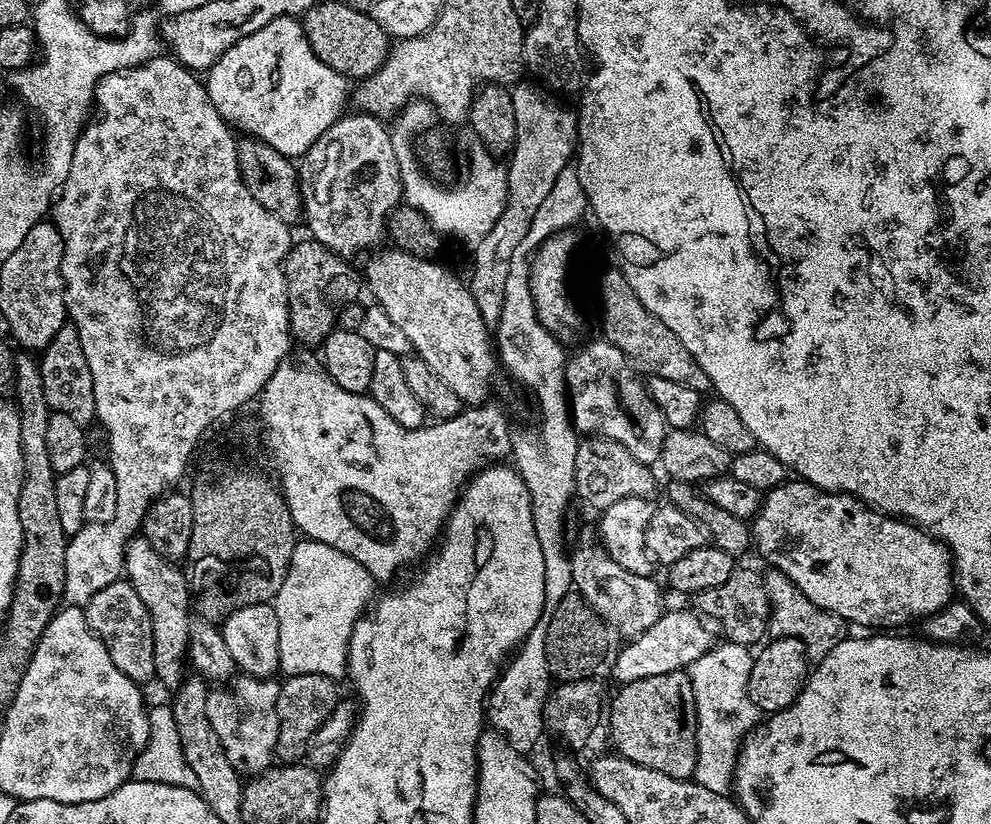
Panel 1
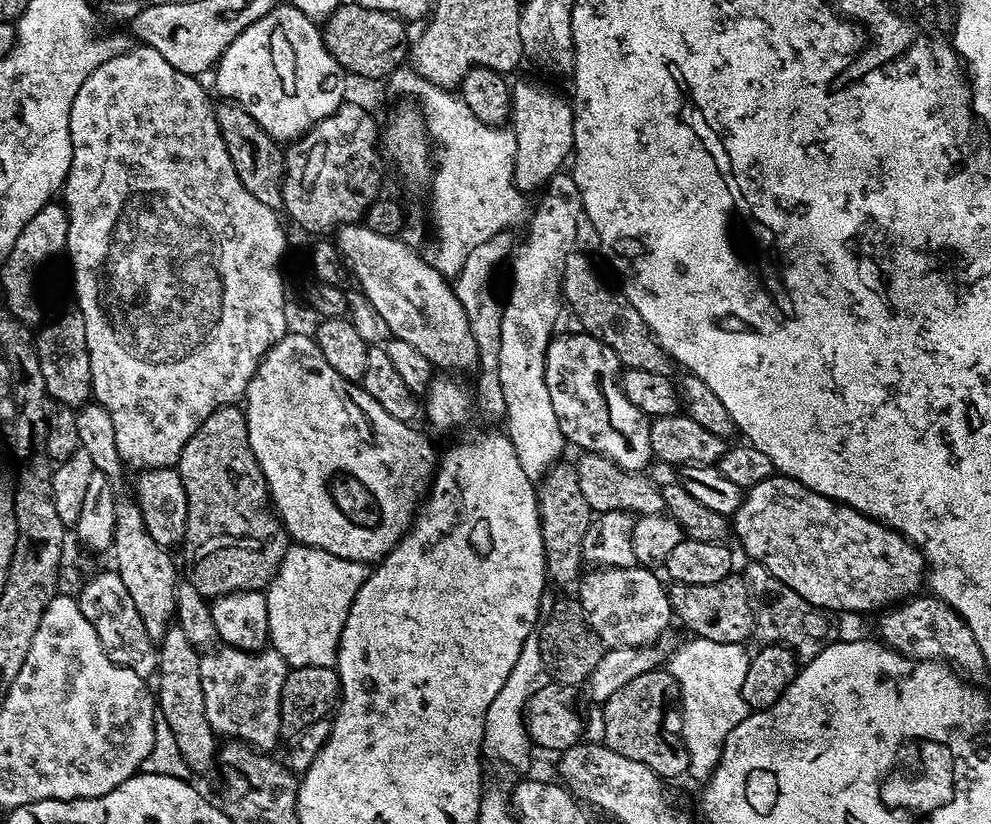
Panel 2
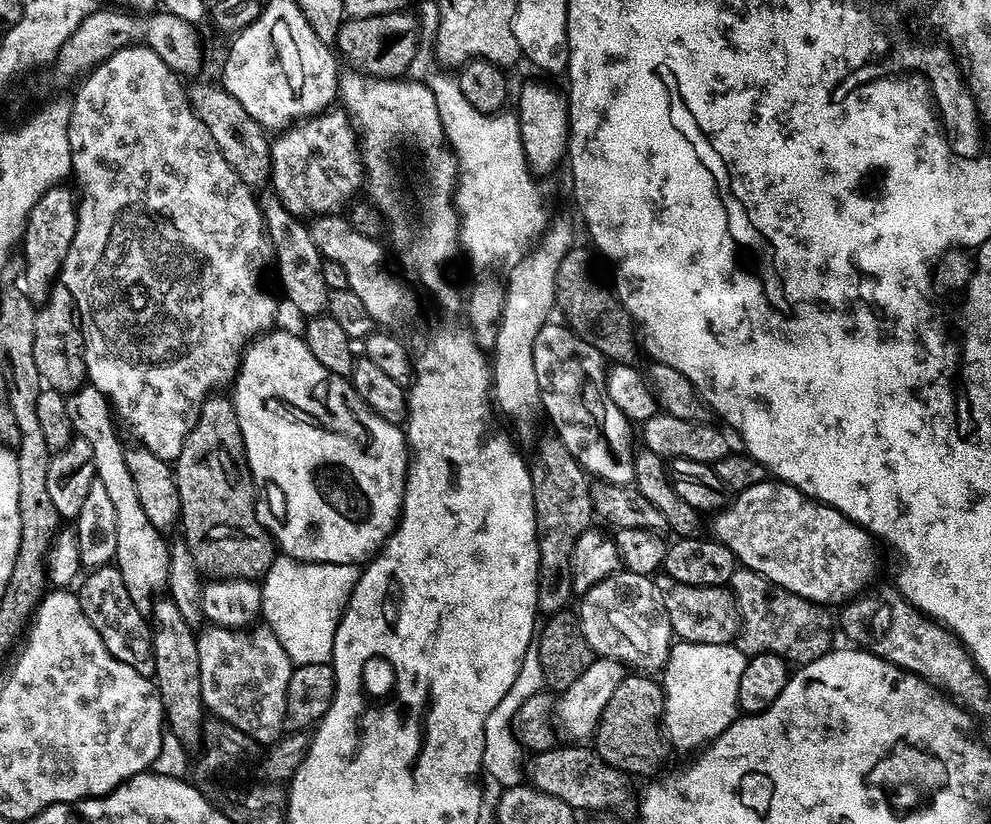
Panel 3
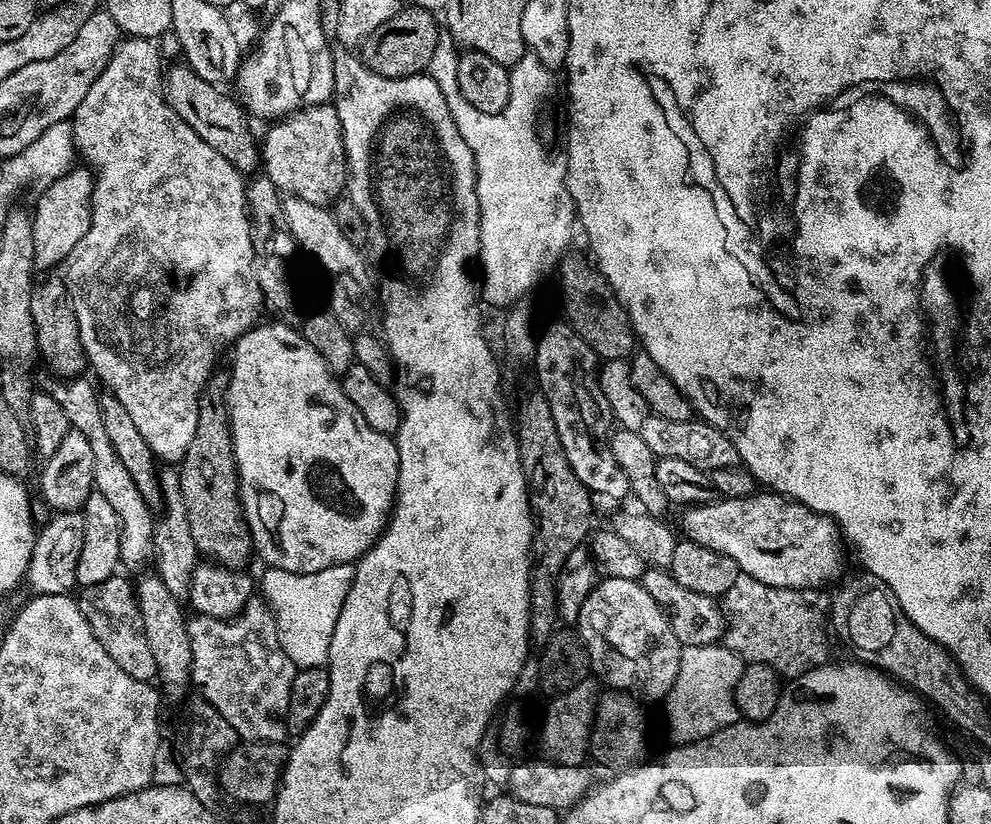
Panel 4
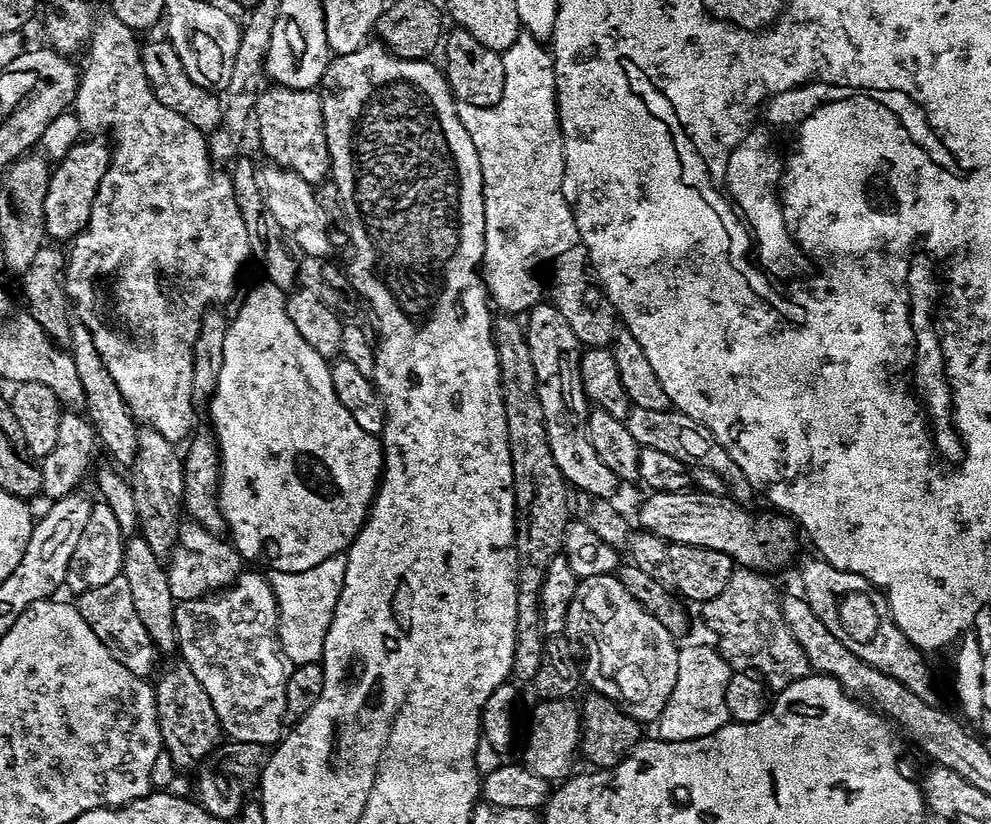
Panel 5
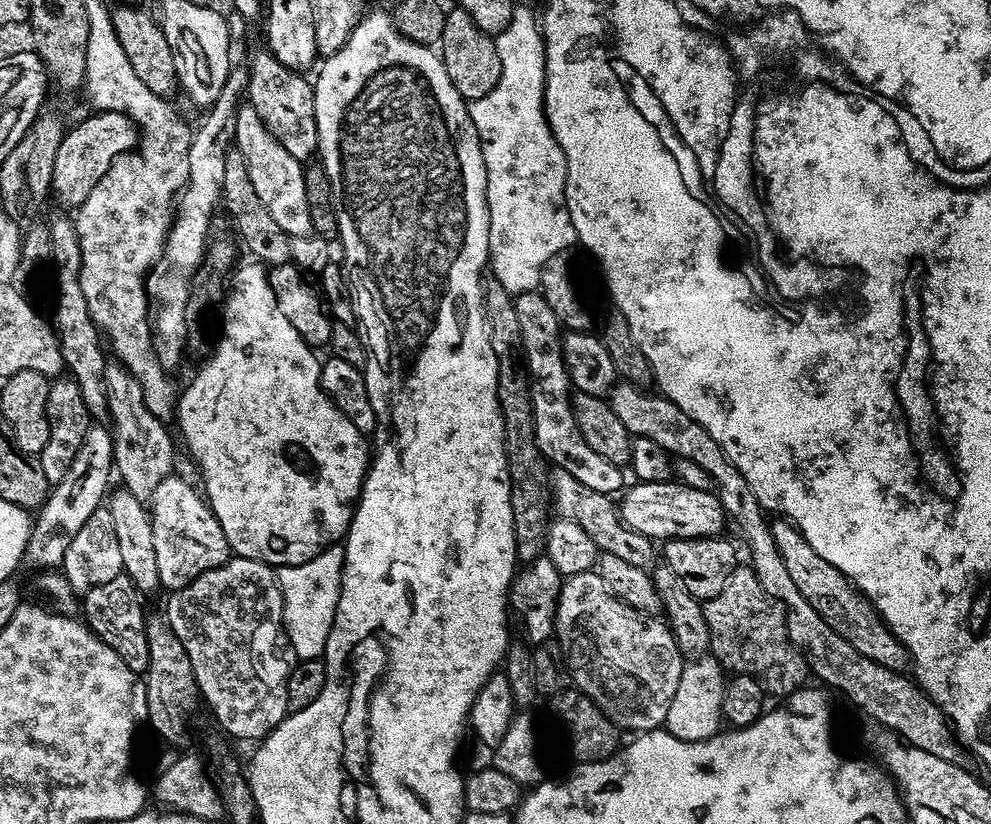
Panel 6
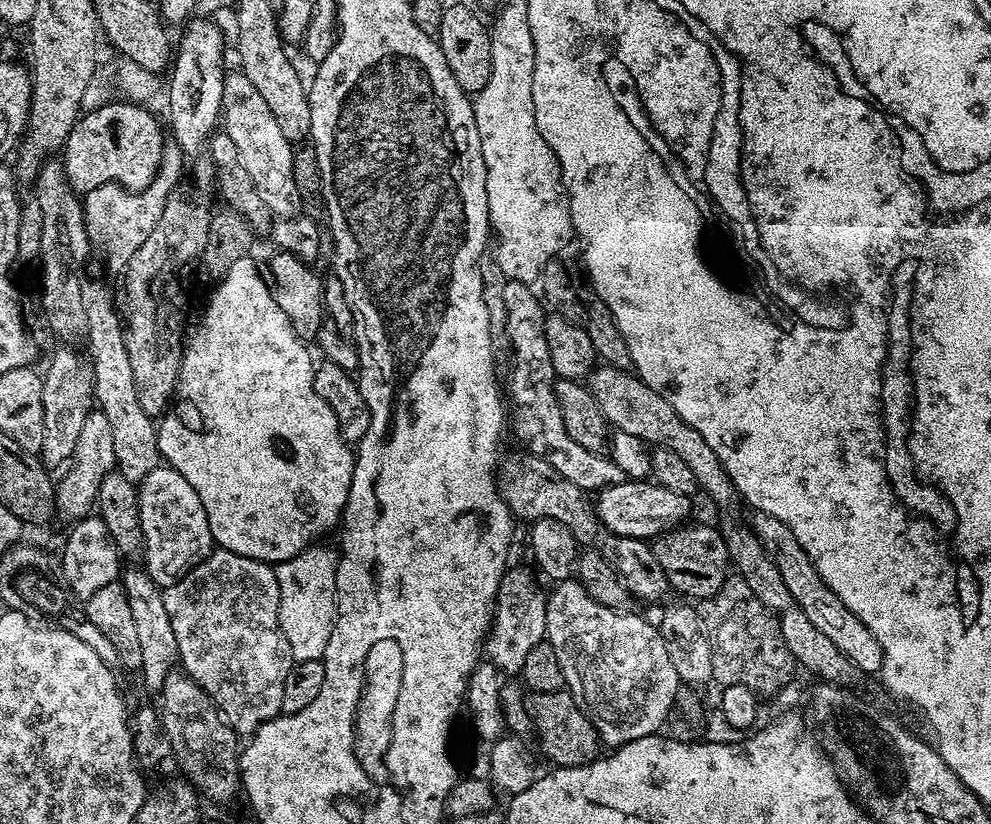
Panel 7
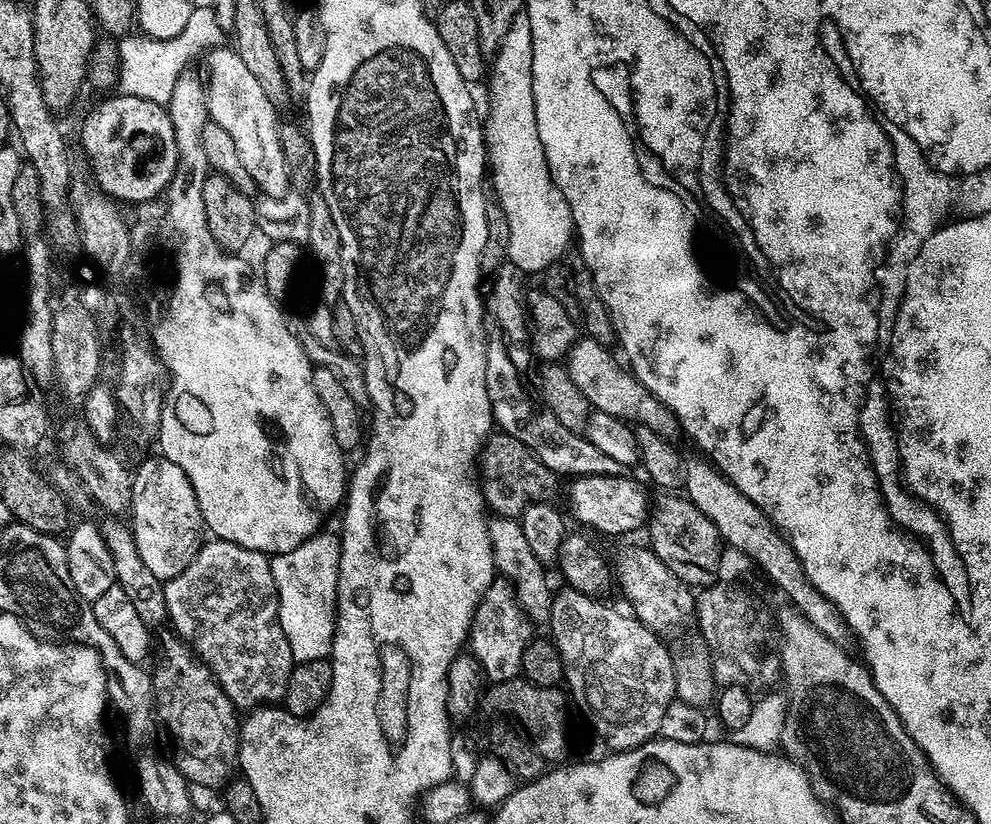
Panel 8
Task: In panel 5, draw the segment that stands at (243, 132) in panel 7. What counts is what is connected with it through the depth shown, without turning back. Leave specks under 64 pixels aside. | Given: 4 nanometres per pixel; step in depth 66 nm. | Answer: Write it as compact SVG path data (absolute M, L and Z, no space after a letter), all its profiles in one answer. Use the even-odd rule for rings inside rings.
M268 166L268 169L259 173L260 193L265 206L274 214L284 231L285 237L291 243L301 248L300 252L307 256L327 257L333 251L331 240L328 238L328 219L316 197L316 188L308 184L298 174L289 172L279 166Z

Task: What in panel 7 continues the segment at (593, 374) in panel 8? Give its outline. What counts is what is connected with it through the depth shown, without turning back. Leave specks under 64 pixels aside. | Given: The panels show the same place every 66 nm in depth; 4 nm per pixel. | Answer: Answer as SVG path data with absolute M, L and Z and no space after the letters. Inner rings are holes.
M600 366L595 369L590 380L590 391L596 400L596 405L602 410L602 414L608 420L613 429L634 434L642 438L649 445L674 450L678 458L683 458L686 466L694 474L696 483L701 493L705 492L710 499L723 511L722 522L719 530L723 540L727 544L729 561L735 566L737 573L743 578L750 590L757 595L758 600L764 606L777 614L780 622L783 641L786 642L797 663L814 672L821 681L841 686L853 683L852 680L859 677L859 669L848 659L843 652L839 651L834 642L827 638L812 622L806 618L801 607L794 600L794 596L782 580L782 574L769 558L756 533L745 523L740 524L740 518L735 513L740 507L736 487L731 478L726 474L718 454L710 450L706 438L698 430L694 430L692 424L684 421L674 406L658 390L646 386L646 382L636 375L635 371L625 370L611 366Z

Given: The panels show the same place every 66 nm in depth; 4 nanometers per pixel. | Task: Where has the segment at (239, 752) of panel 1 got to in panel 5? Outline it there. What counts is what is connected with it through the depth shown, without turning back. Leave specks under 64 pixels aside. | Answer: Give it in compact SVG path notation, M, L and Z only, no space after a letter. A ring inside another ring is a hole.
M241 571L227 588L193 600L179 601L174 622L179 655L184 655L181 656L183 663L194 670L194 678L198 678L198 682L202 682L202 690L210 694L210 702L214 706L214 714L218 714L220 719L223 735L233 741L275 746L281 743L286 731L286 682L290 664L285 660L280 646L272 582L263 571L260 572Z

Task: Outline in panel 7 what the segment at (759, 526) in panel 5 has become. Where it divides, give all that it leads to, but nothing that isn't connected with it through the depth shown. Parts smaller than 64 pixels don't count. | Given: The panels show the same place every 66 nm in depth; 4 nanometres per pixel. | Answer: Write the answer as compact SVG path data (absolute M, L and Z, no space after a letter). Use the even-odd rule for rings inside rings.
M648 478L621 479L599 489L597 496L594 500L596 512L610 531L647 542L659 536L661 532L683 525L689 519L688 511L691 510L693 503L689 497L676 494L674 490L666 490L661 484Z

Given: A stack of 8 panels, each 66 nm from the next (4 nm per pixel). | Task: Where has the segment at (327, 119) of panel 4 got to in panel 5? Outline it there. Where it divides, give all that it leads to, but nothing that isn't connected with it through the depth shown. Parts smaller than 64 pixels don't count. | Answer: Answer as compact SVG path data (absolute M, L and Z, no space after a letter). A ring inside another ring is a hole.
M269 87L257 98L254 124L260 127L260 148L272 159L269 161L273 165L298 174L298 178L313 186L329 179L332 163L326 146L322 100L315 91L297 92L294 88Z

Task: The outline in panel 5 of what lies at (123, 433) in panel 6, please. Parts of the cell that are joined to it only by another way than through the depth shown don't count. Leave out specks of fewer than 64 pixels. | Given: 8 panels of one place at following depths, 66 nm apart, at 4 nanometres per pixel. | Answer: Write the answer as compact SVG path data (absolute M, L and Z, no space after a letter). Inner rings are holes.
M147 426L141 427L137 434L136 460L130 467L134 506L138 510L138 518L140 519L139 531L142 533L144 540L150 542L150 550L154 550L154 554L161 558L171 557L172 548L180 539L180 529L182 527L180 512L182 516L182 509L184 508L184 461L181 453L179 451L176 453L176 448L177 445L173 441L162 438L162 434L158 434L158 430Z

